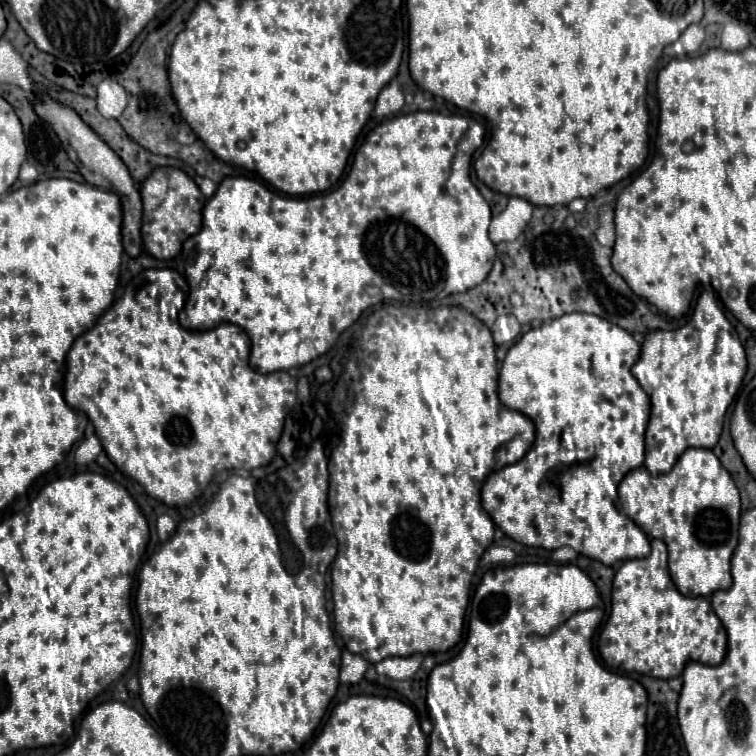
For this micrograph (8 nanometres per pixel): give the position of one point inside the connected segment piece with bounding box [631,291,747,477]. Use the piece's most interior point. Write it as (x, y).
(691, 375)

